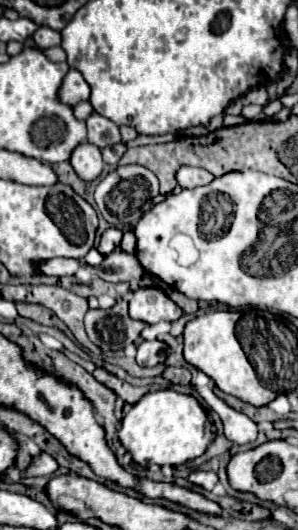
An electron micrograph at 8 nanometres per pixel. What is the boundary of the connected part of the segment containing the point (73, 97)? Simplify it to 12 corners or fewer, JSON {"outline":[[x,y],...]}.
{"outline":[[78,70],[64,76],[58,100],[76,106],[90,98],[90,86]]}

